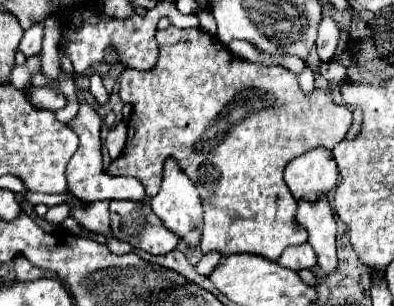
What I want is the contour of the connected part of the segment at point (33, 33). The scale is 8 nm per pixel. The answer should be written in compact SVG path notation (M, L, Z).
M38 22L38 26L30 26L30 30L24 30L22 42L20 42L20 50L24 52L24 56L32 56L38 54L42 48L42 24Z

